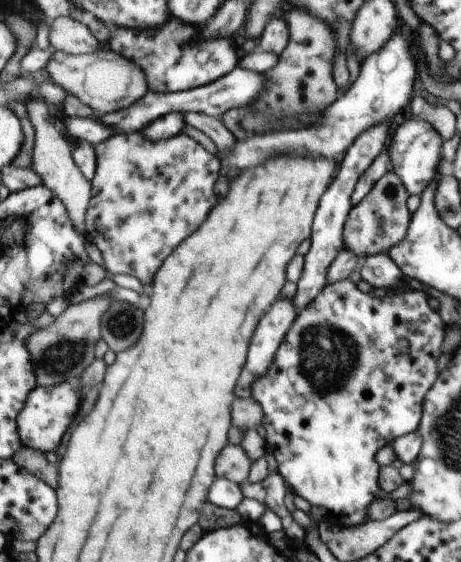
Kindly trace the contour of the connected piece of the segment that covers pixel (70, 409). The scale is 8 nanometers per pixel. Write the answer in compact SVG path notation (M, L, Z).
M66 381L54 387L37 386L27 398L27 403L17 420L23 446L43 453L55 452L62 438L66 436L70 424L74 422L76 412L80 410L80 396L82 396L82 386L75 381Z

